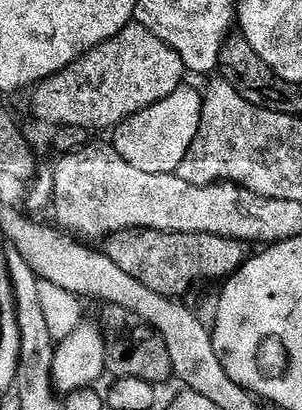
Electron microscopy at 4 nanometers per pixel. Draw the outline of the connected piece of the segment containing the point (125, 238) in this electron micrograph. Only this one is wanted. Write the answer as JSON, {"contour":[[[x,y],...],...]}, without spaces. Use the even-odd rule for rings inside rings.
{"contour":[[[120,231],[110,240],[110,254],[118,269],[130,273],[146,289],[162,293],[171,299],[180,299],[203,283],[230,279],[250,257],[249,244],[218,237],[210,233],[170,233],[169,231]]]}

